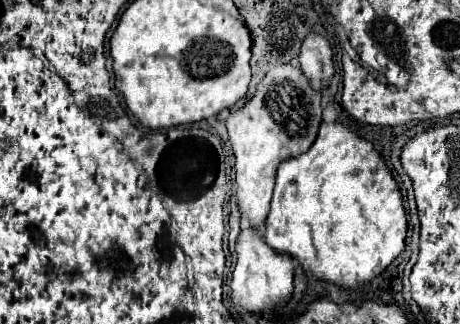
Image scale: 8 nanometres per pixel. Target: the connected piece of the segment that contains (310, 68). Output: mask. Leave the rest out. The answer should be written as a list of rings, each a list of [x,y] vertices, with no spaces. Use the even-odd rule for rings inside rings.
[[[308,33],[300,49],[300,65],[314,87],[326,87],[334,73],[332,49],[328,39],[318,33]]]

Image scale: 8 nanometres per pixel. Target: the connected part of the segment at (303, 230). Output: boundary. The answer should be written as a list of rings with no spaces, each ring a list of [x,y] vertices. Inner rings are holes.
[[[322,123],[314,145],[304,155],[288,159],[278,167],[264,237],[274,251],[292,255],[306,273],[334,281],[340,287],[370,281],[404,251],[406,231],[408,221],[396,179],[374,145],[360,139],[352,129],[340,123]]]

